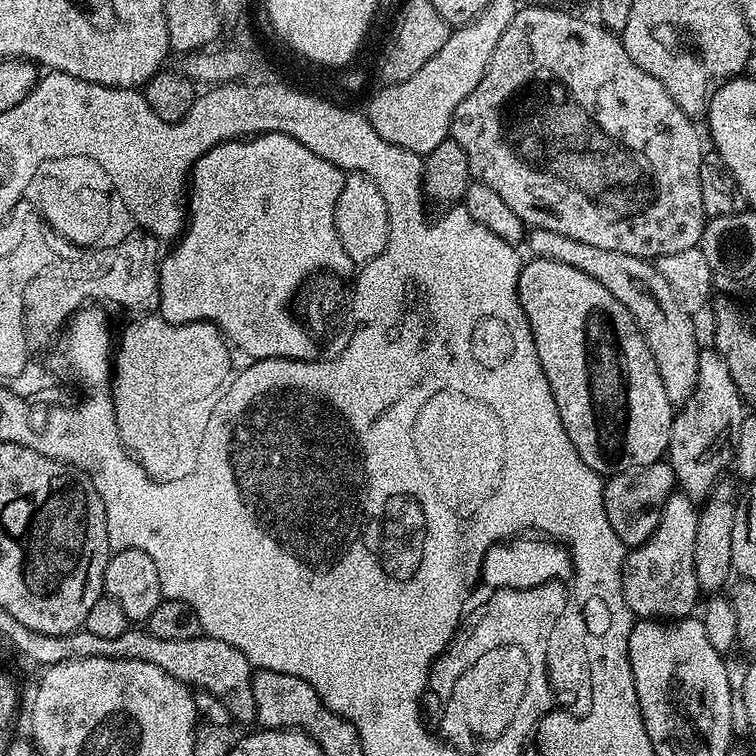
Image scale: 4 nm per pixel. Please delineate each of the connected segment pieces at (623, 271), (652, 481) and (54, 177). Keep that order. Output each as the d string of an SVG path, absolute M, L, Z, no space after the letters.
M532 228L527 233L526 248L532 251L535 259L574 266L574 270L590 274L594 282L602 282L602 286L606 286L606 290L610 290L610 294L614 294L614 298L618 298L618 302L630 310L638 330L646 338L646 346L650 346L650 354L658 366L662 386L666 389L666 398L670 398L673 406L688 401L698 382L698 358L702 347L701 341L696 341L697 321L686 314L682 306L678 306L674 290L670 290L666 278L658 274L652 260L643 260L634 254L621 254L619 250L601 250L599 246L578 242L578 238L566 238L566 234L541 228Z
M667 462L631 468L629 472L617 472L604 480L606 518L614 534L618 534L625 546L644 544L650 538L650 534L654 534L662 518L662 510L676 487L676 475L672 465Z
M85 156L50 158L38 166L38 174L30 178L26 199L42 214L42 218L64 240L81 247L96 246L112 220L114 189L112 177Z

